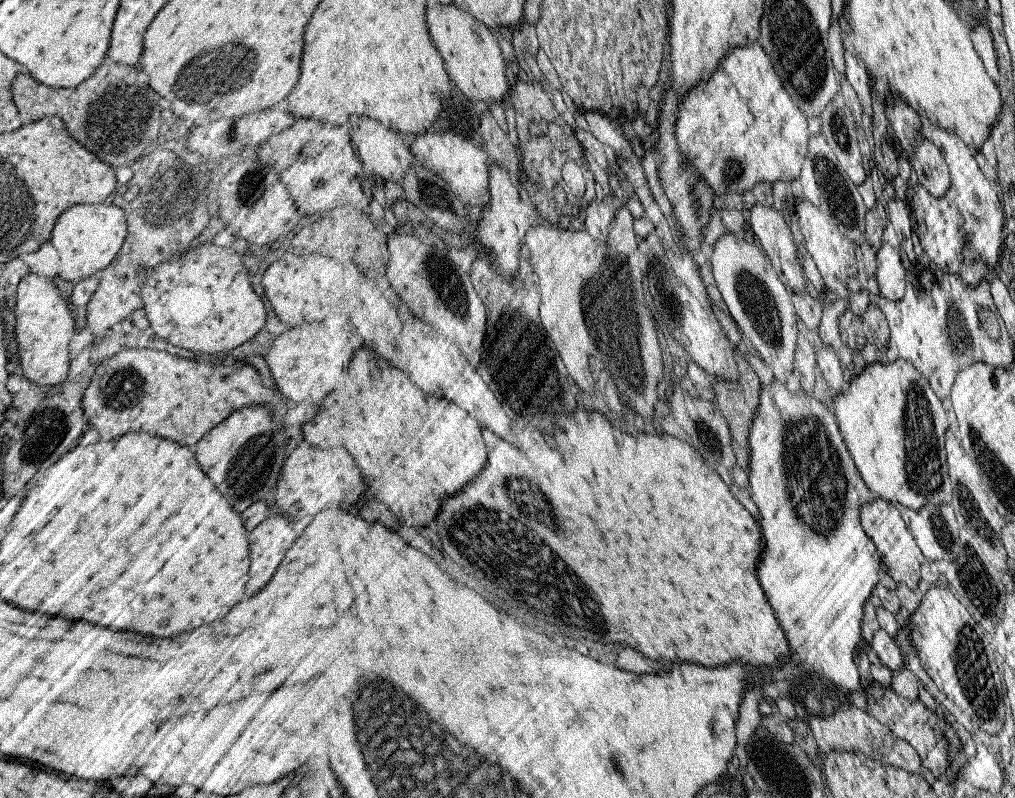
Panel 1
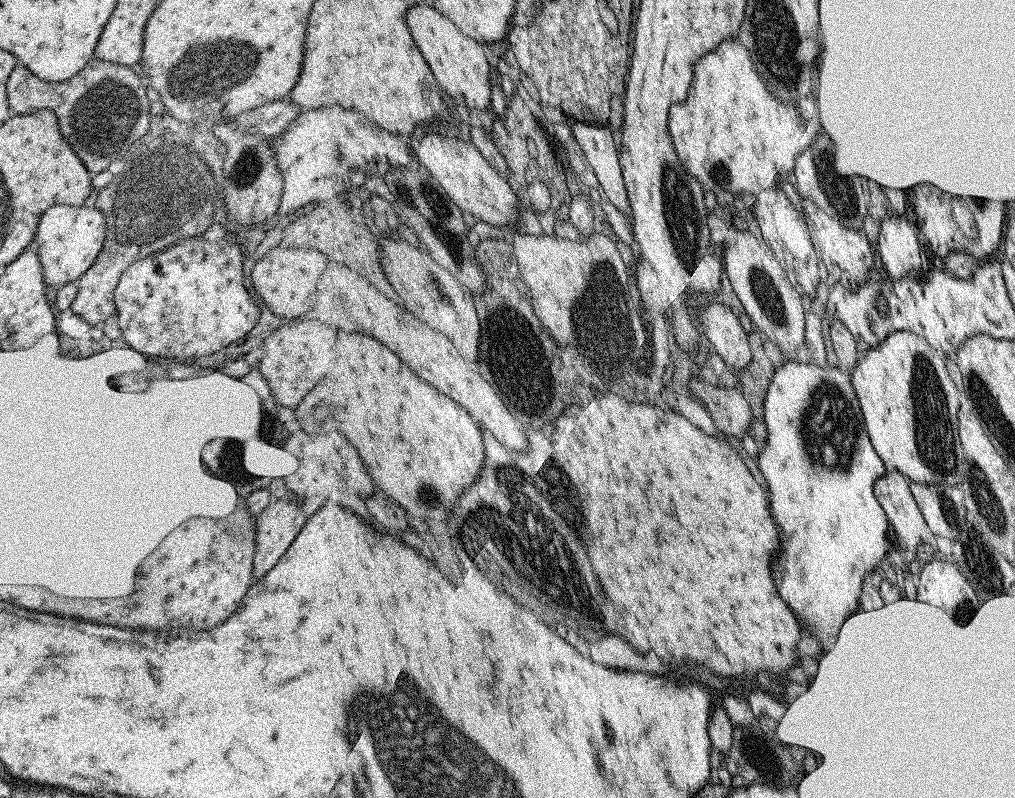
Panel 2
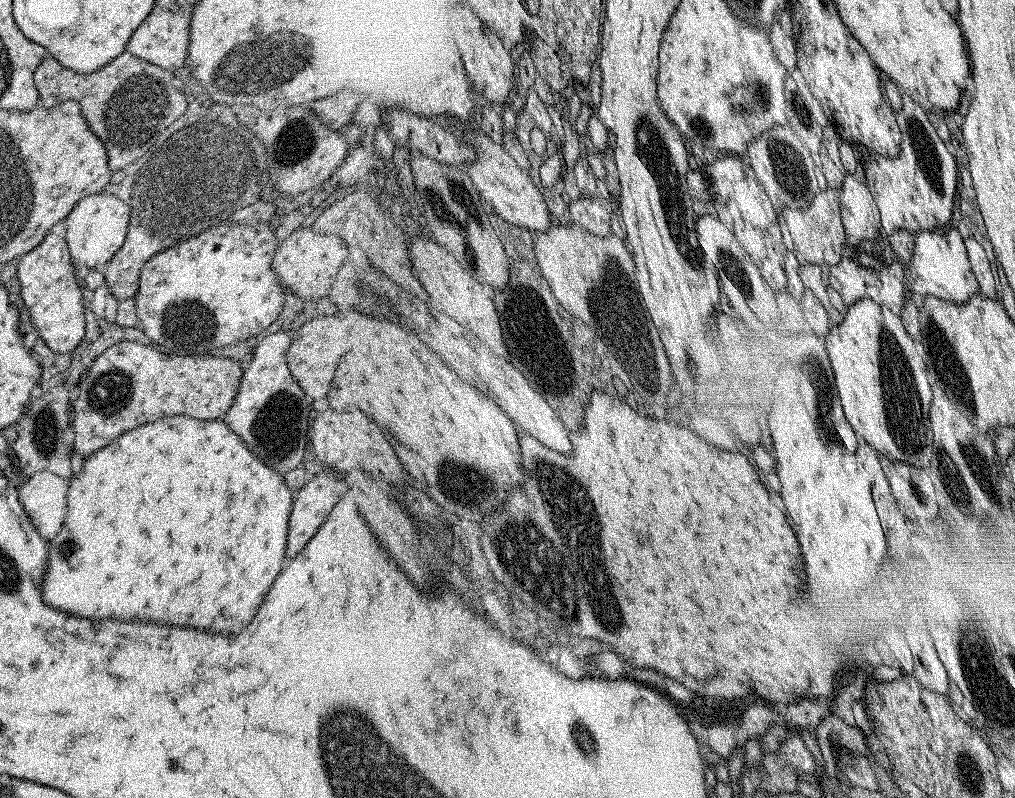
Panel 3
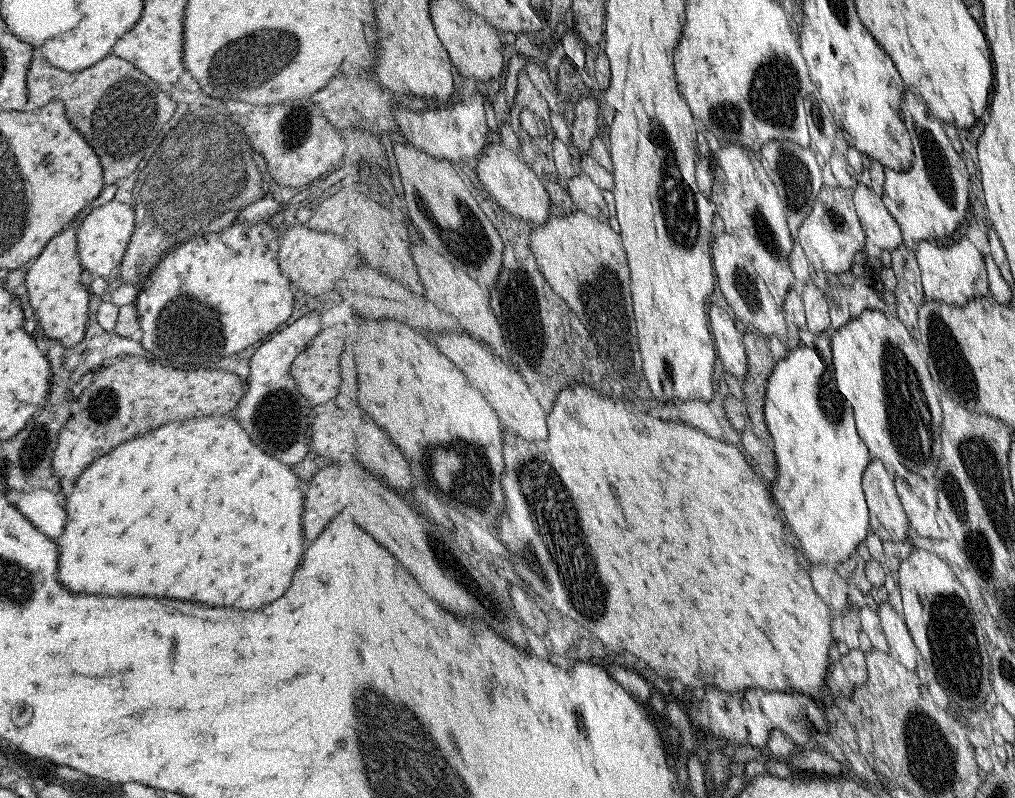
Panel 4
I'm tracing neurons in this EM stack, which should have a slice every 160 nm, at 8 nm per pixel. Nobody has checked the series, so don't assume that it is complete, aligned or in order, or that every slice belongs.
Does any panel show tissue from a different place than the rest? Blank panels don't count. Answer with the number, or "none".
none

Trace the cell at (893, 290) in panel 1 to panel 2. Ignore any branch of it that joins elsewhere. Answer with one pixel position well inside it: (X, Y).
(899, 245)

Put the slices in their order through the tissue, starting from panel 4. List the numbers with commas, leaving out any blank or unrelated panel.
4, 3, 2, 1

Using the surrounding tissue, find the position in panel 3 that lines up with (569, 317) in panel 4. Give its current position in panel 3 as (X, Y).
(576, 319)

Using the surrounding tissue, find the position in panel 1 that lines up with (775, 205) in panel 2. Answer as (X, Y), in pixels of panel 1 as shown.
(766, 204)

